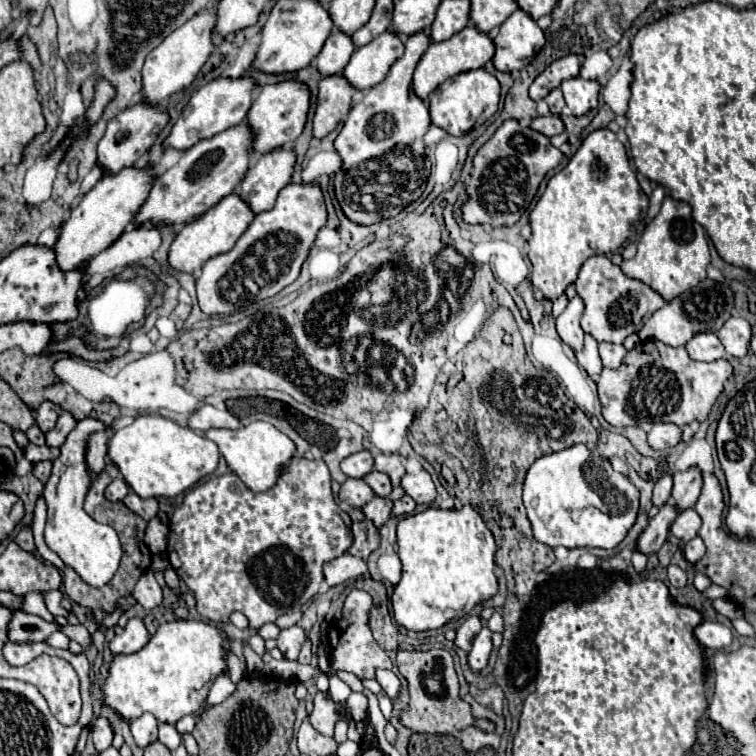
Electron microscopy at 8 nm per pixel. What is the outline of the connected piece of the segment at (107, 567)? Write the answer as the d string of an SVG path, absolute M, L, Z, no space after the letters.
M81 419L71 433L67 435L67 441L61 445L61 455L53 461L53 471L49 481L45 483L45 503L47 503L47 525L45 525L45 543L51 551L55 551L63 563L91 587L103 587L107 585L117 567L119 559L123 555L121 543L117 539L117 533L113 527L97 523L91 519L85 509L83 501L91 487L91 475L85 467L85 441L91 433L103 431L105 425L99 419Z

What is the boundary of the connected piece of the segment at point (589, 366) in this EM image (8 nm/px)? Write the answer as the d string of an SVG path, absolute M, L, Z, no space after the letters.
M585 335L585 347L583 347L583 351L577 353L577 361L589 373L589 377L593 381L599 379L603 365L601 365L601 357L597 351L597 341L591 339L591 335Z

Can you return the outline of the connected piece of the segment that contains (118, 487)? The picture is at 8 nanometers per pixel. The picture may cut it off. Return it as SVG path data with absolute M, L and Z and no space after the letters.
M117 477L117 479L113 479L111 485L107 487L105 497L107 497L111 503L119 503L119 501L123 501L123 497L125 497L127 493L129 493L129 485L127 485L121 477Z

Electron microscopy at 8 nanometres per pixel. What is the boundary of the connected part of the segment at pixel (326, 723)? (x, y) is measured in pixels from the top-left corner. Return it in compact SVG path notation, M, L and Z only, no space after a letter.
M319 691L315 695L315 709L309 715L309 723L315 731L319 731L325 737L333 737L333 727L339 719L349 719L351 711L347 703L335 703L329 697L329 691Z

